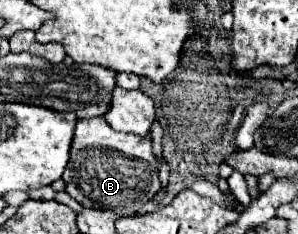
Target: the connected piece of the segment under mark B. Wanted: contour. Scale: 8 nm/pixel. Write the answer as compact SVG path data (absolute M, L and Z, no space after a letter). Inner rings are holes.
M84 118L76 122L70 148L70 166L64 170L66 192L86 208L112 210L118 216L134 214L158 190L158 160L152 154L152 140L122 134L110 128L104 118Z

